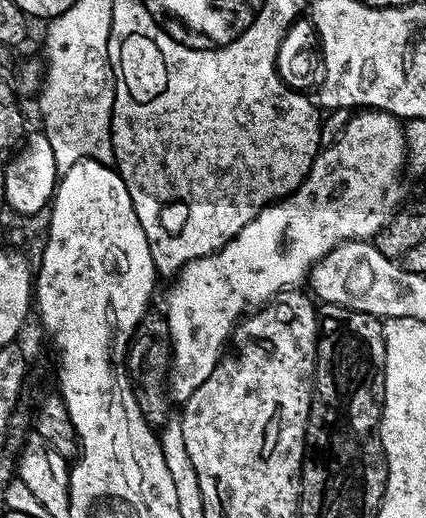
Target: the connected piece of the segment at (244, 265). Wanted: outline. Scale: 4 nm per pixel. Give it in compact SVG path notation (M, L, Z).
M376 109L355 112L337 139L319 152L295 193L273 205L266 205L217 253L189 261L178 270L164 306L172 346L168 392L175 402L185 403L196 387L212 375L224 356L234 326L243 315L257 310L283 291L301 286L298 284L309 275L310 268L321 257L322 260L329 258L330 252L341 241L373 239L403 204L406 185L402 182L402 168L405 170L407 165L403 122Z

